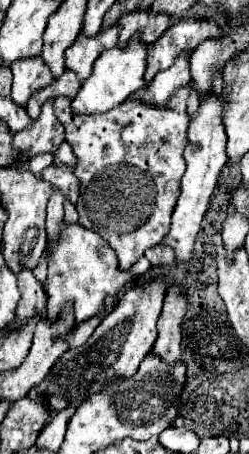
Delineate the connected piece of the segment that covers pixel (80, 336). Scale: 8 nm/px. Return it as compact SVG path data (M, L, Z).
M99 313L99 315L91 317L91 319L83 321L83 323L77 323L77 327L71 331L71 335L67 335L67 341L69 341L71 349L73 349L73 347L83 345L83 343L93 335L95 327L101 323L101 319L103 319L103 317L105 317L105 315L103 315L103 313Z

